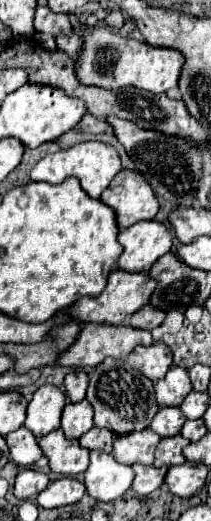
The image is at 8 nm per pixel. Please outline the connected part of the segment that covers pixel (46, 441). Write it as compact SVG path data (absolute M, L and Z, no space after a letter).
M56 429L38 439L44 455L50 461L50 469L60 475L78 475L88 467L88 449L80 447L76 439L66 439L62 429Z

